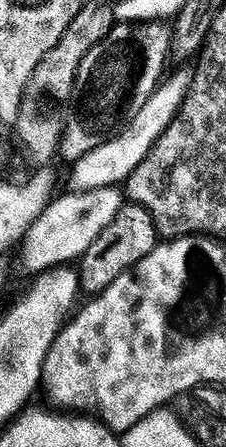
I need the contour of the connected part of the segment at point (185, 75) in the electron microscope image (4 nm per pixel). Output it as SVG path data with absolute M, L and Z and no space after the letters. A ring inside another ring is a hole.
M178 71L171 72L158 87L157 92L148 99L147 105L140 109L140 113L133 118L129 126L113 138L112 141L100 145L99 149L94 149L82 159L73 164L72 179L77 184L79 190L88 190L96 188L106 188L121 186L132 173L138 168L144 160L147 159L152 149L158 144L163 133L171 127L172 121L175 120L179 109L191 89L193 72Z

